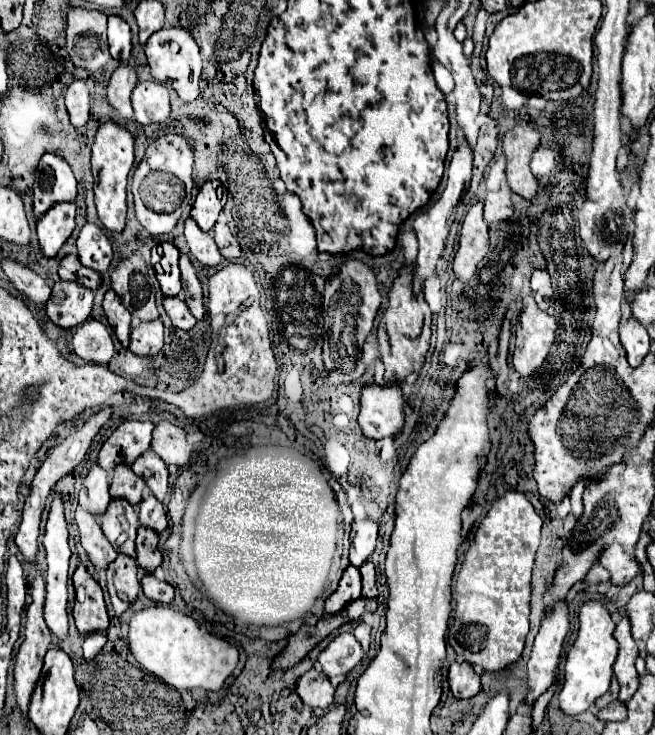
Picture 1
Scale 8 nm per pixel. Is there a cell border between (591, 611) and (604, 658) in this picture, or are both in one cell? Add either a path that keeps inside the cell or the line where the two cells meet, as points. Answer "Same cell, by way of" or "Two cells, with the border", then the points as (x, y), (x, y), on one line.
Same cell, by way of (600, 635)

